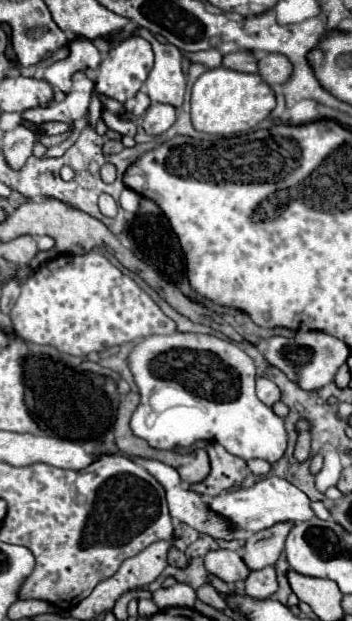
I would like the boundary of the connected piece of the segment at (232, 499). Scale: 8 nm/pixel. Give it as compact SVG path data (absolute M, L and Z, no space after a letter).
M277 476L263 478L261 482L253 484L251 488L239 488L239 490L223 492L223 494L211 498L209 506L217 514L229 518L235 528L249 530L249 532L265 530L265 528L273 526L275 522L283 522L283 520L303 522L303 520L315 518L315 512L311 508L309 496L303 490L299 490L297 486L293 486L291 482L287 482L285 478L277 478Z

